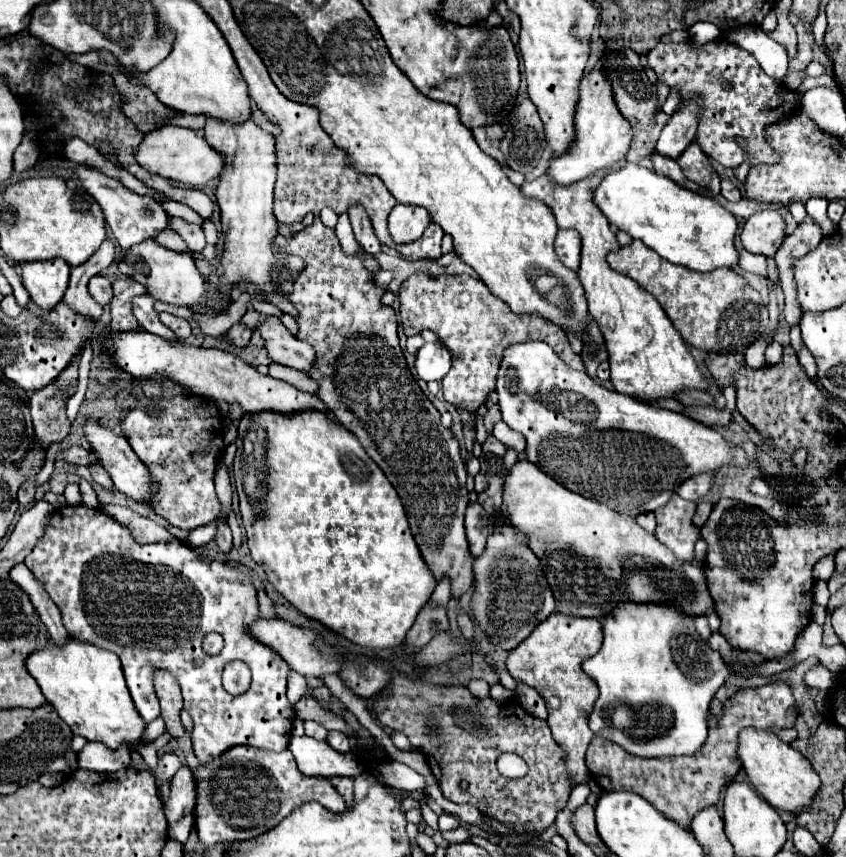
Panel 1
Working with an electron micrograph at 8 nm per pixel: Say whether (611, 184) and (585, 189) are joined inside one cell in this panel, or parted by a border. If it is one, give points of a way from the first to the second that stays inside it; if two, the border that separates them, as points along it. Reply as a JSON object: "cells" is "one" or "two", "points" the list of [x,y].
{"cells":"two","points":[[611,224],[598,205],[595,204],[595,190],[600,186],[602,179],[607,174],[620,170],[624,163]]}

